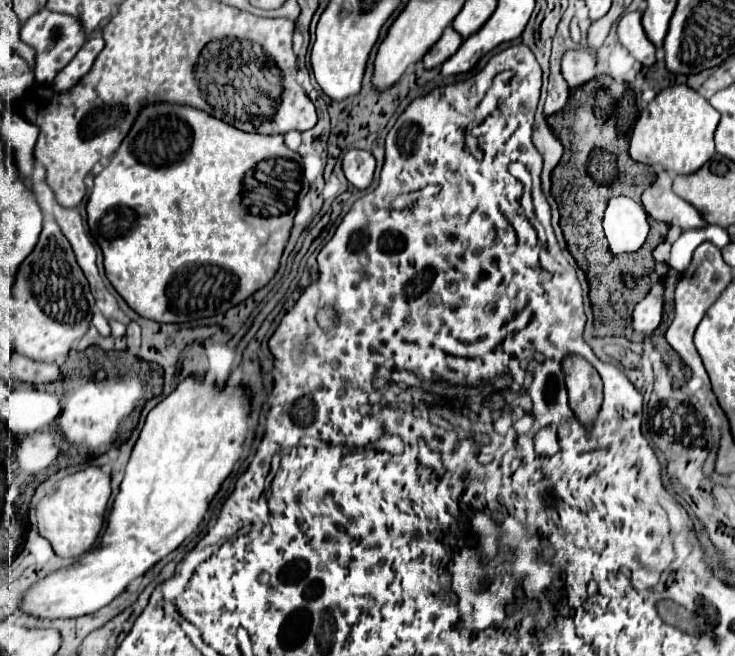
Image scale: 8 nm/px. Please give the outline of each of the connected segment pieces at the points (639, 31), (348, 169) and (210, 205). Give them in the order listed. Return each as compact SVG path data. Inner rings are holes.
M631 11L623 15L617 27L617 35L621 45L643 65L653 65L655 63L655 47L649 43L645 29L643 29L643 11Z
M351 149L343 157L343 171L351 185L357 189L367 189L373 181L375 173L375 157L371 151L359 151Z
M161 103L161 105L149 105L145 107L145 111L141 111L141 115L137 117L137 123L133 125L133 131L129 131L129 135L123 139L121 147L117 149L115 157L109 161L109 165L95 175L95 185L89 193L87 199L87 223L91 229L93 239L99 243L103 257L105 257L105 273L107 279L111 281L111 285L115 287L115 291L127 301L127 305L131 309L135 309L135 313L139 313L145 319L157 321L157 323L185 323L185 321L193 321L193 319L201 319L201 317L213 317L217 313L225 313L231 307L243 303L247 297L251 297L255 291L259 291L261 287L265 287L277 273L279 263L281 263L281 255L285 249L285 243L289 239L291 227L293 227L293 213L297 213L297 201L299 195L303 191L303 167L301 167L301 159L297 153L289 151L283 143L283 135L257 135L257 133L243 133L239 129L235 129L233 125L227 125L219 119L213 119L211 115L205 115L203 111L197 111L193 107L177 107L177 105L169 105L169 103ZM283 157L289 161L289 185L281 187L279 197L275 197L273 205L263 205L261 213L251 213L249 207L243 203L245 195L243 195L243 177L247 171L251 171L259 161L265 159L277 159Z

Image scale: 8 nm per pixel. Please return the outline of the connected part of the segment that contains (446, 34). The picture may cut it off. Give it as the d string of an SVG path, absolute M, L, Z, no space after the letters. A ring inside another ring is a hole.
M447 27L441 35L441 39L425 53L423 57L423 63L425 63L425 69L433 69L433 67L439 67L443 65L461 45L461 37L457 35L457 31L453 27Z

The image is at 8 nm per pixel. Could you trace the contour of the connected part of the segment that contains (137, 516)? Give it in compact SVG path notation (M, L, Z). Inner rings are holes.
M189 377L179 387L157 403L143 425L143 431L133 447L131 459L127 463L125 477L119 485L119 493L111 505L111 513L107 519L105 533L101 543L75 559L69 567L63 567L37 583L33 583L23 595L19 611L23 615L35 619L77 619L83 615L91 615L101 607L109 605L115 597L119 597L127 583L145 575L155 563L165 559L171 551L175 551L203 521L209 501L219 491L223 479L229 475L233 465L237 463L243 451L243 439L251 425L249 421L249 399L243 387L235 387L233 391L217 389L215 385L205 387L201 381Z

